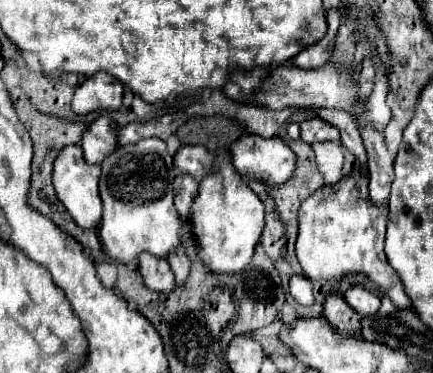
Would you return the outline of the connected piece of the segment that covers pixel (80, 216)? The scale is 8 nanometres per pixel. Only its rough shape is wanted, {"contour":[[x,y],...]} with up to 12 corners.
{"contour":[[66,145],[52,171],[58,199],[82,229],[98,227],[100,167]]}

